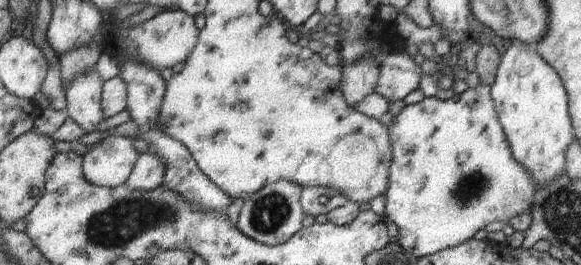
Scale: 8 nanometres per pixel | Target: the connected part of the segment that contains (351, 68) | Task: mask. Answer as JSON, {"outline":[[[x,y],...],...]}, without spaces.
{"outline":[[[374,58],[344,64],[341,88],[348,105],[354,107],[367,95],[373,94],[380,76],[381,67]]]}

